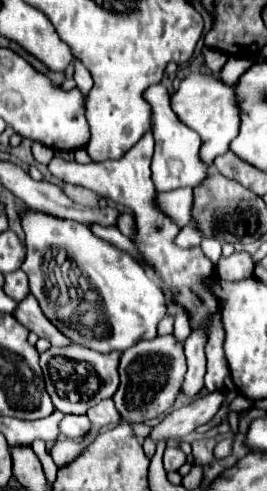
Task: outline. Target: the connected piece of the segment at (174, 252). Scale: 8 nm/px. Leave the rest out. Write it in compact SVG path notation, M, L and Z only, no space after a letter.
M147 133L133 149L129 149L129 153L125 153L117 161L103 161L103 163L97 163L93 167L83 167L77 161L65 161L63 157L53 157L49 163L49 171L67 183L87 187L87 189L95 191L97 195L113 199L115 203L125 205L133 211L133 217L135 217L133 241L135 241L135 245L143 257L143 263L149 265L161 281L161 289L163 289L165 299L167 299L169 315L173 315L171 309L175 305L179 305L189 315L191 329L203 327L203 331L209 339L205 343L205 357L207 357L205 389L207 391L221 389L225 377L229 375L229 365L227 365L225 355L223 355L225 333L223 333L223 323L221 323L221 309L219 309L219 299L211 291L207 291L205 283L203 283L205 277L213 275L215 265L203 255L201 247L179 249L175 245L173 239L177 237L181 227L177 223L173 223L173 219L167 217L155 203L157 189L151 181L151 157L153 157L153 137L151 137L151 133Z

